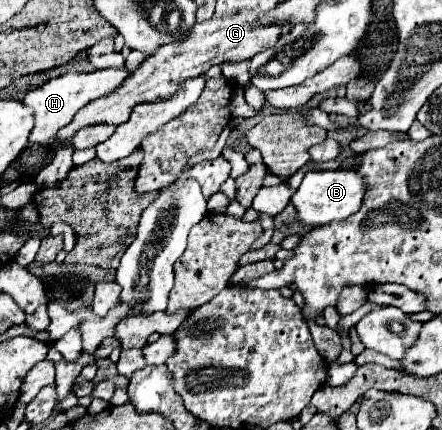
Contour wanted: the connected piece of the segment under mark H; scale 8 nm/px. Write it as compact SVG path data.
M125 67L101 69L101 71L93 71L93 73L65 73L61 77L49 79L47 83L43 83L37 89L31 89L23 99L23 103L29 105L35 115L35 125L33 125L33 131L29 133L29 143L39 143L39 145L49 143L57 135L57 131L61 131L61 127L65 127L73 121L75 113L81 107L85 107L85 103L111 93L125 81L127 75L129 73Z

